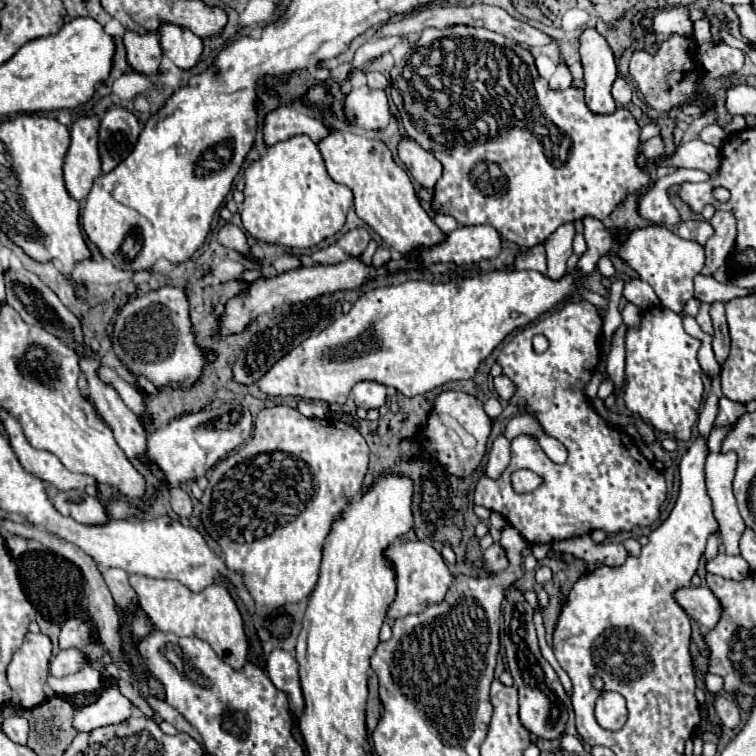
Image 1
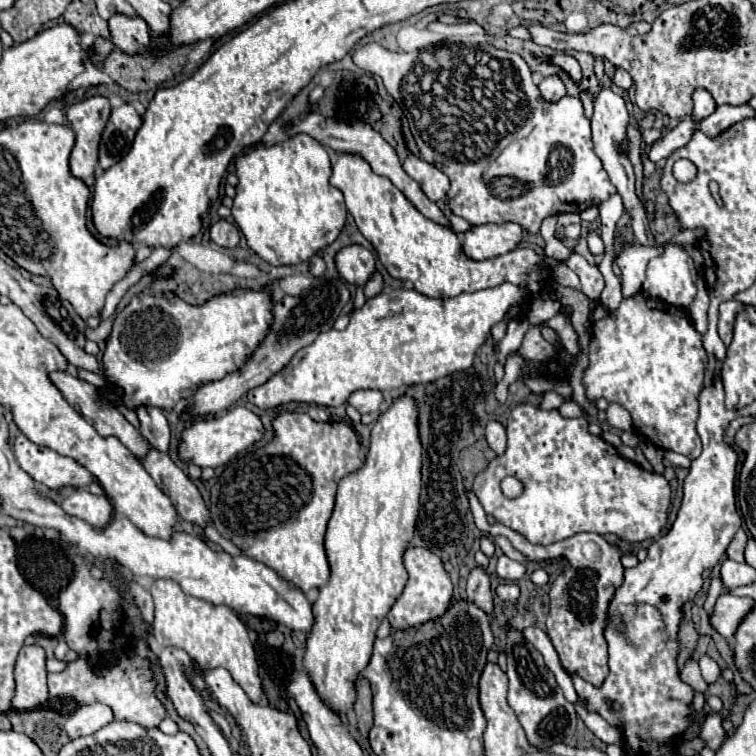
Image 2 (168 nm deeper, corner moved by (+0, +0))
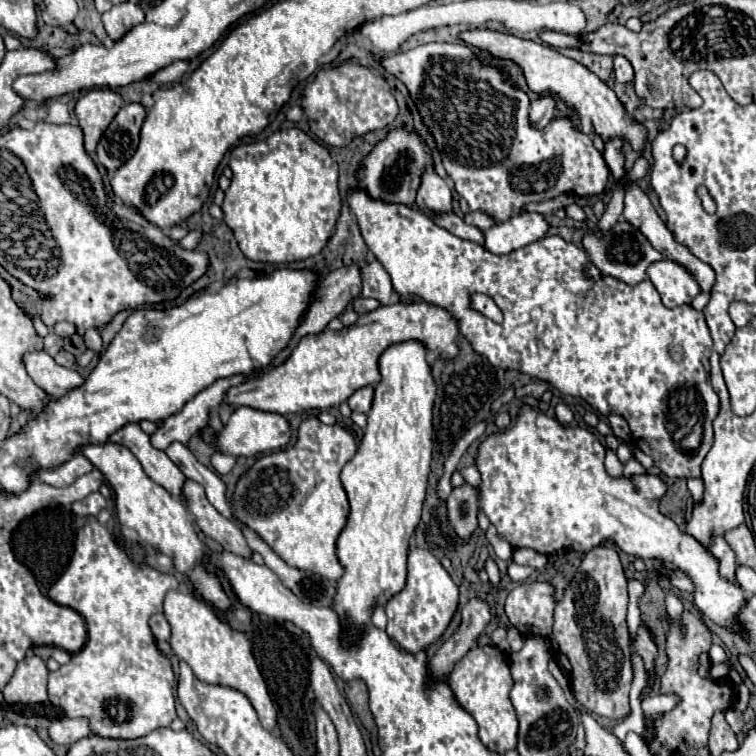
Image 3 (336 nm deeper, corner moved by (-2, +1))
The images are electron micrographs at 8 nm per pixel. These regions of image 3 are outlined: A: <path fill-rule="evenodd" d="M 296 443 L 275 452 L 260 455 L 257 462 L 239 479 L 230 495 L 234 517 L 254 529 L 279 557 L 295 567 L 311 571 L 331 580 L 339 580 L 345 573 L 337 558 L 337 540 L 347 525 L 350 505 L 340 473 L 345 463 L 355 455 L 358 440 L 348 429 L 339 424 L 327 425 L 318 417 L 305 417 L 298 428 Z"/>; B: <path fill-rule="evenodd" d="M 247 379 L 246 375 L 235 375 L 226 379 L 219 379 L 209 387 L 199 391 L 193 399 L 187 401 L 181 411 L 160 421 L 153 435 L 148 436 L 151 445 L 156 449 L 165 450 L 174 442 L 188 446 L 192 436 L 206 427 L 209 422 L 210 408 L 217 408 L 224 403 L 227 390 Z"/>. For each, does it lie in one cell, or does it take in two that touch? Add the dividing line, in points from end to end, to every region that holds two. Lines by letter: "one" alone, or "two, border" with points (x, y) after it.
A: one
B: one

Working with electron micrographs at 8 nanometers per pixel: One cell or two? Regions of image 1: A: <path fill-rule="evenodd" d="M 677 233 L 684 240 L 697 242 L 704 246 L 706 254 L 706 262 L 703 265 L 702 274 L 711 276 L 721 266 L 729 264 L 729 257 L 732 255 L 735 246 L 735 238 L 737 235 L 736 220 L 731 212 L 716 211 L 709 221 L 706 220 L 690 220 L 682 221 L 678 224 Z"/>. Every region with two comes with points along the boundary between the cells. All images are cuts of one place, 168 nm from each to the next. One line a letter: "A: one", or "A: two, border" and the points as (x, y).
A: two, border (709, 221), (713, 232), (704, 243), (704, 246)

